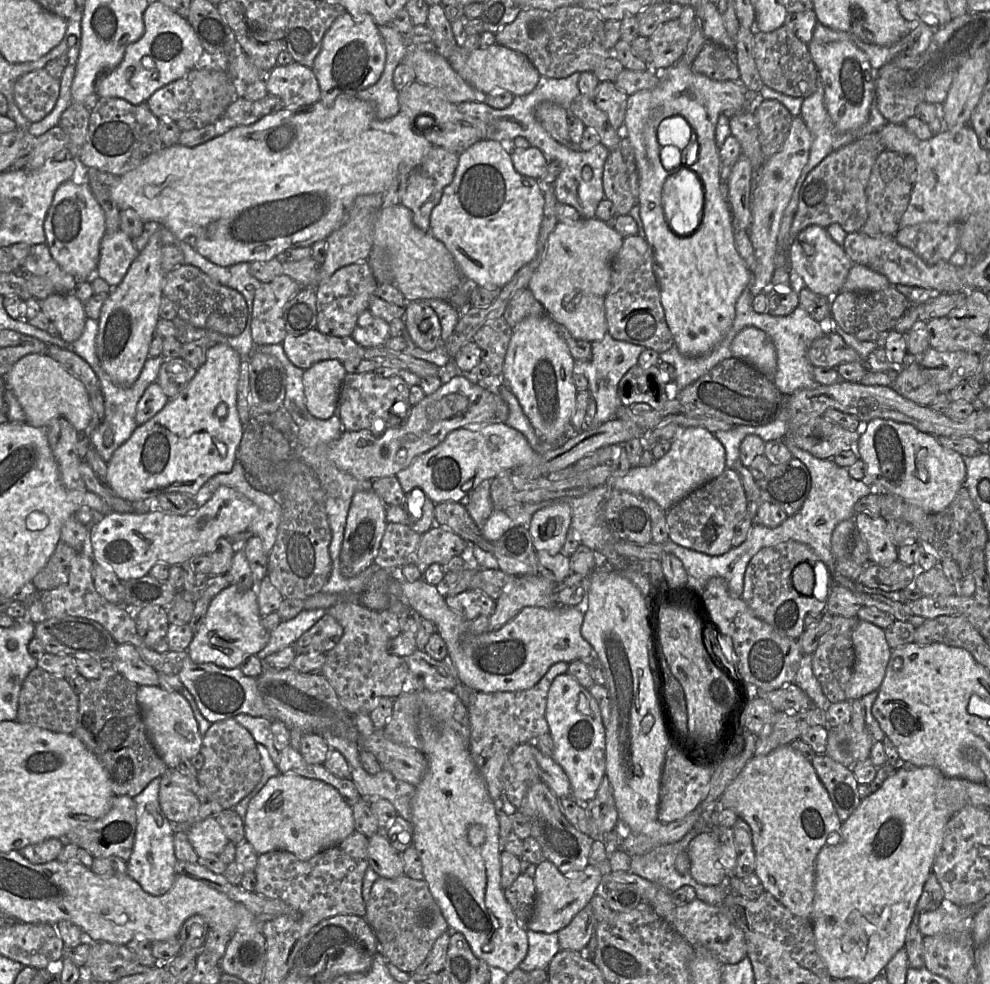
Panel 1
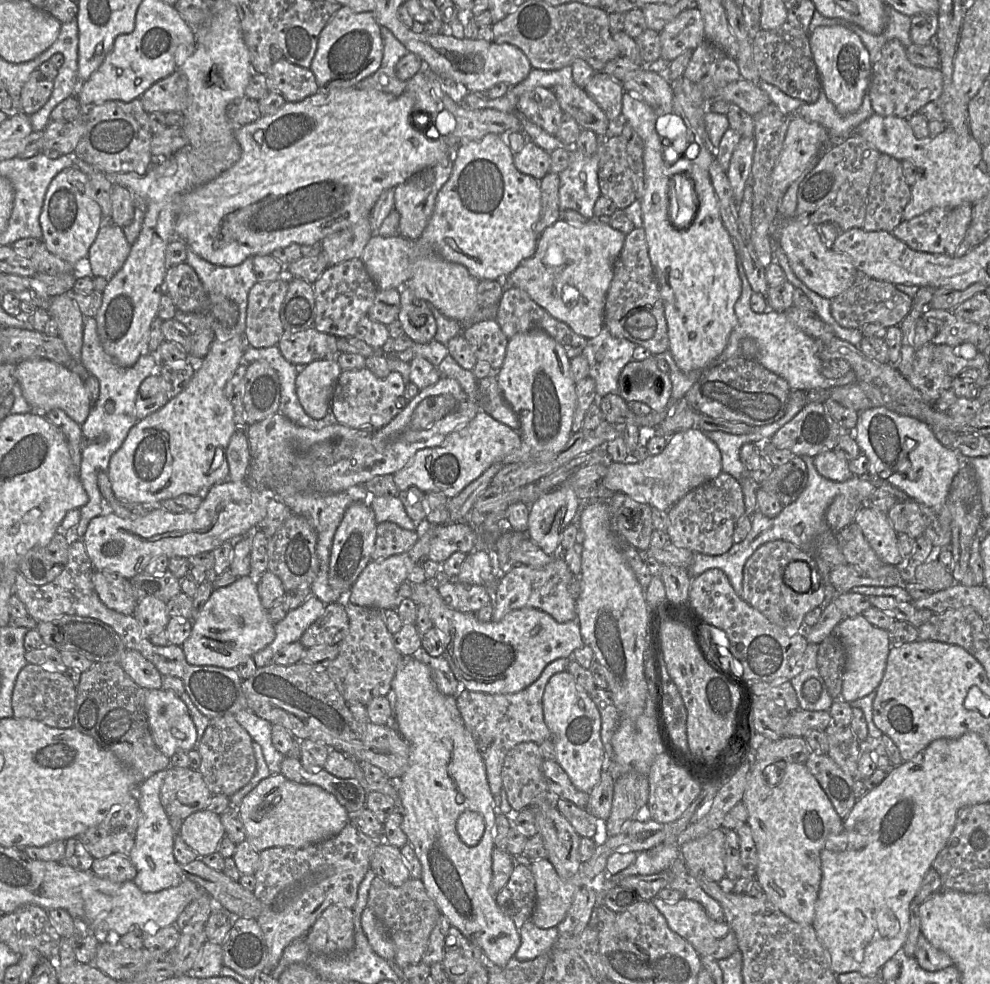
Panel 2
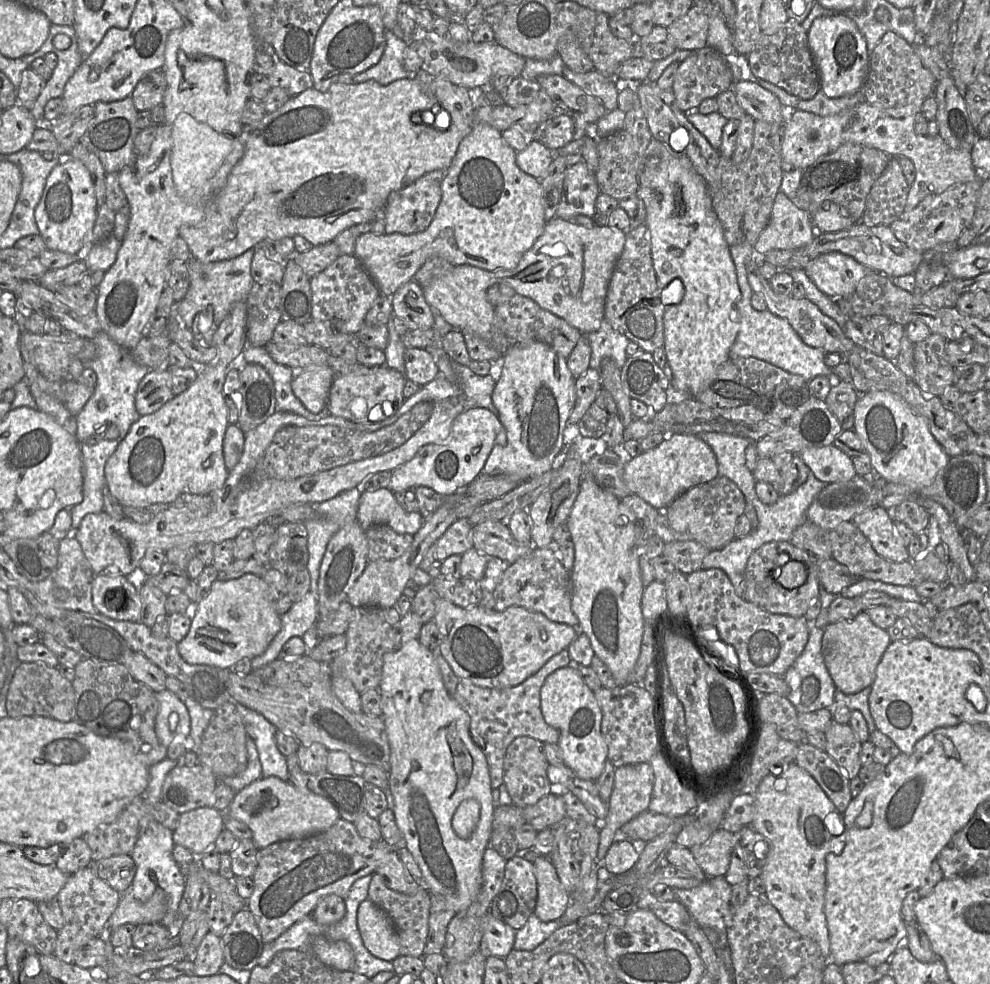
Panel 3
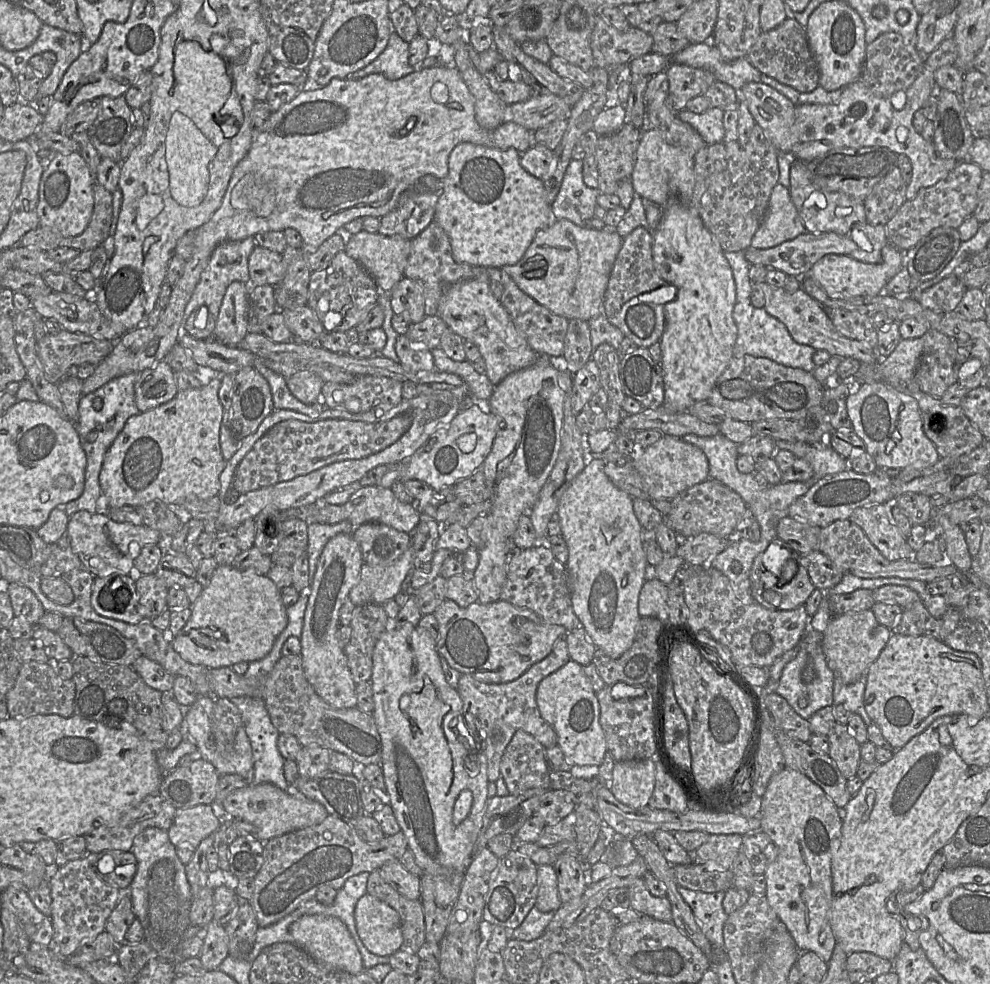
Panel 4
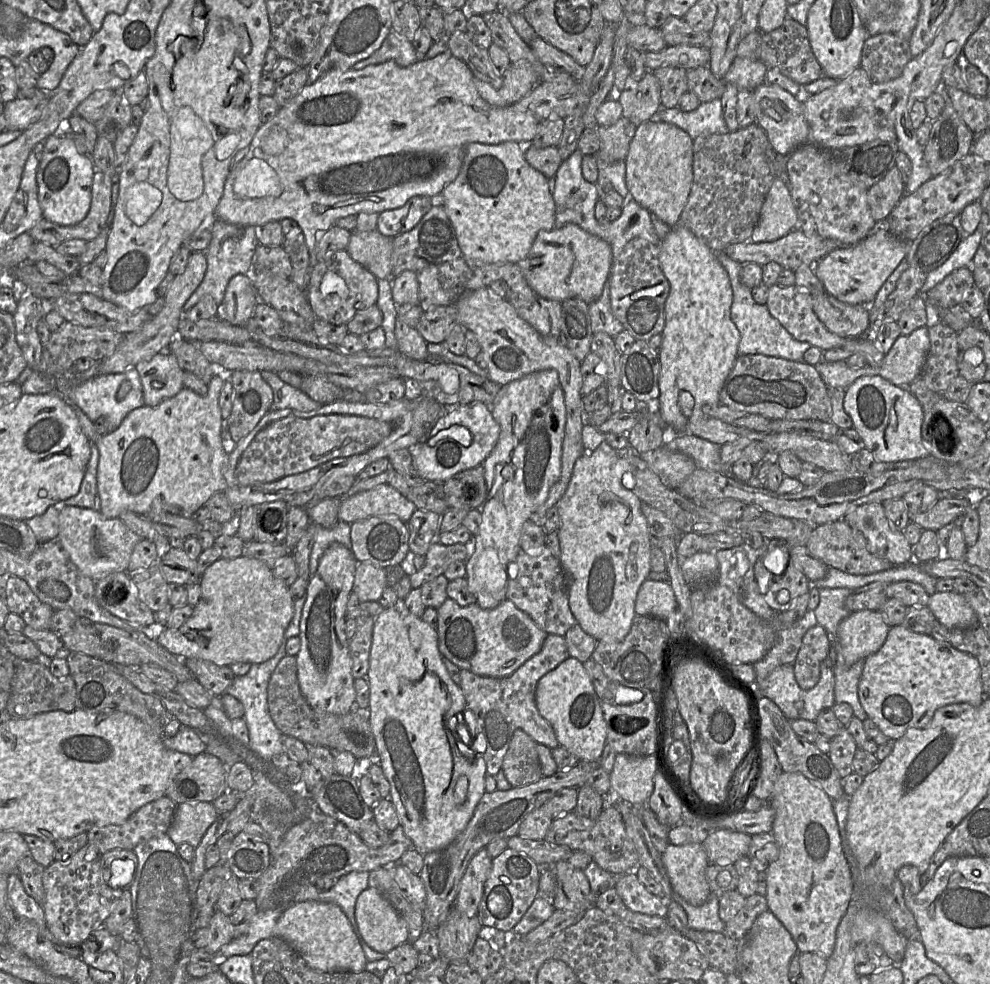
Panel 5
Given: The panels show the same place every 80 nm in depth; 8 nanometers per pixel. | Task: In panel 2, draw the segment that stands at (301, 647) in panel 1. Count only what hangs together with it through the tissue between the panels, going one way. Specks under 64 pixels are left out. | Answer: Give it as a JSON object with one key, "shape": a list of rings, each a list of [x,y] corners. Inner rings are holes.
{"shape":[[[342,603],[324,605],[323,614],[304,632],[299,641],[305,649],[338,645],[349,632],[349,618]]]}

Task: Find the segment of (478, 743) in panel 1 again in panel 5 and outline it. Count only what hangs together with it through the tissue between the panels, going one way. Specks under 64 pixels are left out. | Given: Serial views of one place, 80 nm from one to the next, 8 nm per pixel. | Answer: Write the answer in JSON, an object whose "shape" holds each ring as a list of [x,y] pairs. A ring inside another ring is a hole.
{"shape":[[[548,634],[545,638],[541,650],[524,662],[515,672],[503,678],[494,678],[474,674],[467,669],[461,669],[460,674],[460,688],[464,694],[467,710],[470,710],[474,716],[470,715],[468,718],[471,720],[469,724],[477,724],[477,732],[482,733],[487,740],[487,754],[489,759],[486,761],[487,773],[491,776],[496,776],[500,769],[504,756],[509,748],[513,733],[517,729],[522,729],[529,736],[531,736],[537,743],[543,744],[550,749],[559,746],[555,731],[550,723],[541,716],[535,703],[535,693],[538,681],[549,671],[556,668],[560,663],[569,657],[569,652],[564,636],[557,634]]]}

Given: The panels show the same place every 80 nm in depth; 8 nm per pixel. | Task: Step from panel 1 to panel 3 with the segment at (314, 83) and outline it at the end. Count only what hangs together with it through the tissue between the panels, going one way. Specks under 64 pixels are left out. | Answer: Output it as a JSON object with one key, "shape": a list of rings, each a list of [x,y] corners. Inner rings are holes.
{"shape":[[[277,60],[272,73],[268,76],[271,88],[286,89],[291,97],[313,88],[313,79],[309,71],[300,71]]]}

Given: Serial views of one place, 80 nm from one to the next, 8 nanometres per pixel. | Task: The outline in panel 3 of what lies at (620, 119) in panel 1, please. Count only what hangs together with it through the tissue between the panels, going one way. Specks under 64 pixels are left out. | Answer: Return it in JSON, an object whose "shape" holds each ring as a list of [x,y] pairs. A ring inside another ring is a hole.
{"shape":[[[566,66],[562,76],[599,99],[607,112],[618,108],[620,90],[616,87],[614,77],[604,75],[595,69],[585,73],[577,73]]]}

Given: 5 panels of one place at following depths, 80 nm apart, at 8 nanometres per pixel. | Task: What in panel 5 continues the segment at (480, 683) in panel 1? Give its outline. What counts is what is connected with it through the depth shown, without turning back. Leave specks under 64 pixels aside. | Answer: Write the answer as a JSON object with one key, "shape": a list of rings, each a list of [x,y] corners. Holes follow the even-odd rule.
{"shape":[[[448,597],[437,609],[437,618],[441,655],[461,669],[487,677],[503,678],[511,675],[541,650],[548,635],[508,599],[495,608],[483,609],[477,603],[462,607]]]}

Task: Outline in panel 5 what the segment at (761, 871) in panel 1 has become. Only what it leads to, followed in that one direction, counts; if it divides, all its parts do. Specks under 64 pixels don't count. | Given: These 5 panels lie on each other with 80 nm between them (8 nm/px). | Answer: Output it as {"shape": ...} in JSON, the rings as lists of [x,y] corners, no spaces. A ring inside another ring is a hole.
{"shape":[[[783,772],[768,802],[775,811],[771,833],[779,848],[778,858],[766,870],[765,898],[768,908],[791,934],[800,953],[815,952],[828,960],[835,948],[837,928],[854,894],[854,883],[843,852],[833,800],[803,774]]]}

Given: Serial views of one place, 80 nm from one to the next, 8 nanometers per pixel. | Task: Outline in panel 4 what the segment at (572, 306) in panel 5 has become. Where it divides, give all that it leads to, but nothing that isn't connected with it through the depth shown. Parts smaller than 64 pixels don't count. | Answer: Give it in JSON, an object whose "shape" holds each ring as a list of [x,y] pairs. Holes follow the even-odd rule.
{"shape":[[[570,319],[564,340],[564,358],[568,371],[576,374],[592,358],[589,321]]]}

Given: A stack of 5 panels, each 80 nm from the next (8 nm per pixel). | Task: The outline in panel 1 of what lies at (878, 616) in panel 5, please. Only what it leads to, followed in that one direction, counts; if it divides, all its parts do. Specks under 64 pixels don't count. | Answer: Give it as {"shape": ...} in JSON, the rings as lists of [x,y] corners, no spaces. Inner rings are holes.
{"shape":[[[859,620],[854,628],[855,664],[846,686],[846,700],[861,699],[880,688],[892,650],[884,632],[884,629],[864,620]]]}

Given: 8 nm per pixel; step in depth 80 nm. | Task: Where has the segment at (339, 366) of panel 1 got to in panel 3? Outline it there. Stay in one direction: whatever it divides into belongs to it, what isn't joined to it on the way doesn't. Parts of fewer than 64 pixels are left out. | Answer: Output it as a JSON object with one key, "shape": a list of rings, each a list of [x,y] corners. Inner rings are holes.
{"shape":[[[321,365],[294,370],[291,388],[309,411],[318,413],[327,405],[329,390],[336,375],[330,367]]]}

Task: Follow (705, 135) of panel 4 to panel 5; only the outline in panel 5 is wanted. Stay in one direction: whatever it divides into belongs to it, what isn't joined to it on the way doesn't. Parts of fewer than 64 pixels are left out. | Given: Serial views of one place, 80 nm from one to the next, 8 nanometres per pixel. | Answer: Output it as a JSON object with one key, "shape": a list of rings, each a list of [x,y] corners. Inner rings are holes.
{"shape":[[[721,99],[701,103],[691,112],[683,112],[678,107],[661,108],[650,120],[673,124],[688,133],[693,141],[700,135],[729,133]]]}

